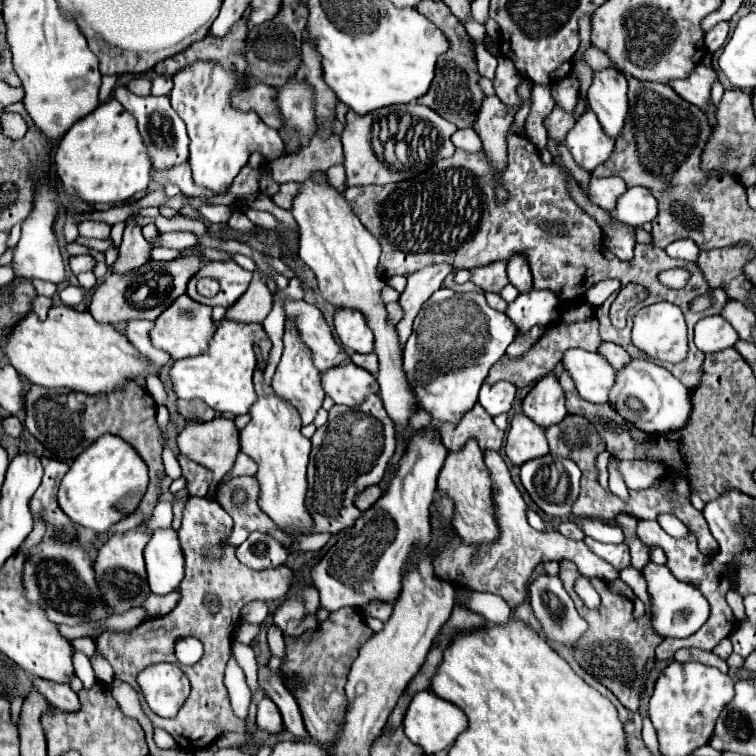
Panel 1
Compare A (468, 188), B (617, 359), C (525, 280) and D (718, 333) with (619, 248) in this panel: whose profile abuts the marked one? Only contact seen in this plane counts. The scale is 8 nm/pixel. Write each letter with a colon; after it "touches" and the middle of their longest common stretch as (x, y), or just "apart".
A: touches (613, 252)
B: apart
C: apart
D: apart

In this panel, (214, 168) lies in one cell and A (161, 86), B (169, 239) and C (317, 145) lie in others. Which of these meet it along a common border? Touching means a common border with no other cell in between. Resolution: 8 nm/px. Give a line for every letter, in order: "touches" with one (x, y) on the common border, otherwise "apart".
A: touches (172, 86)
B: apart
C: touches (275, 158)

